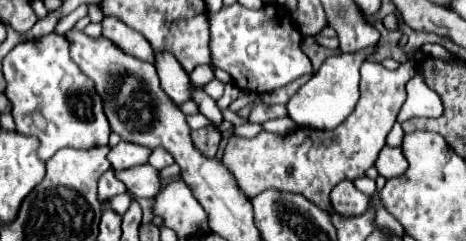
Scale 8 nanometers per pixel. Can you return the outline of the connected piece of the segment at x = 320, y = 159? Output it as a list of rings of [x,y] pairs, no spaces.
[[[364,61],[360,67],[360,101],[358,101],[354,113],[350,113],[346,117],[346,121],[340,123],[336,129],[320,131],[320,129],[298,127],[286,135],[258,133],[252,139],[230,137],[228,145],[224,149],[224,155],[222,155],[222,163],[234,175],[240,191],[248,199],[256,197],[258,193],[262,193],[266,189],[278,189],[278,191],[302,195],[308,201],[312,201],[316,207],[320,207],[322,211],[332,213],[334,209],[332,209],[332,201],[330,201],[330,191],[344,179],[354,181],[356,177],[362,177],[376,163],[378,153],[386,145],[386,137],[388,137],[392,125],[396,123],[396,115],[398,115],[402,103],[406,101],[406,83],[414,77],[414,73],[416,73],[414,61],[402,63],[396,71],[388,71],[380,63],[374,63],[374,61]]]

